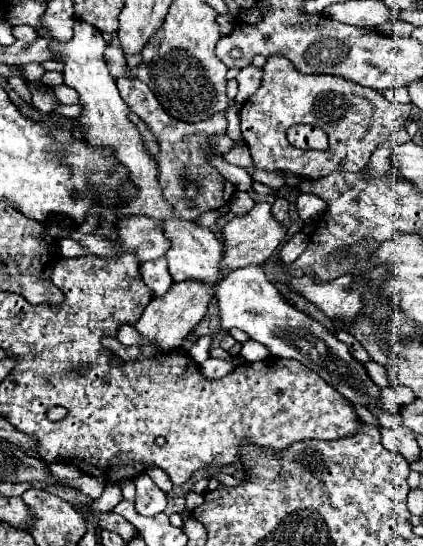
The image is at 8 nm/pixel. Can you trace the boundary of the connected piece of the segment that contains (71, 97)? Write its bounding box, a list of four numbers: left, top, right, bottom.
[54,84,79,105]

